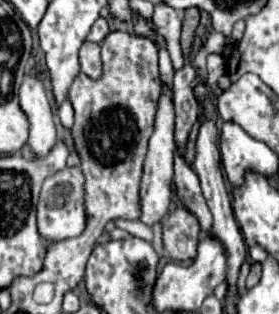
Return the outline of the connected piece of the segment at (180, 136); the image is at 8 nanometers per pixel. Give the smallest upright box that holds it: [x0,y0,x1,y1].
[174,64,200,156]

